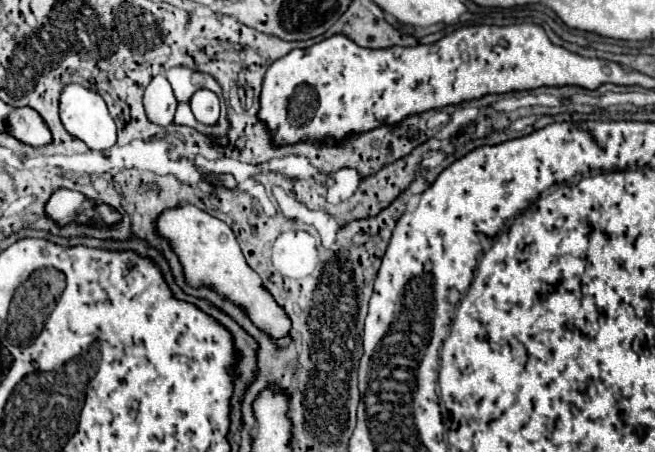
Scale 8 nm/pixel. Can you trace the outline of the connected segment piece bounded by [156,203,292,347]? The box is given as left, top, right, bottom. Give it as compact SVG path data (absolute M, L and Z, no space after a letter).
M182 203L174 209L164 209L156 219L158 235L168 239L172 251L176 253L184 279L192 287L212 287L222 297L230 299L238 307L244 309L246 317L264 333L268 333L278 347L290 345L290 317L286 317L286 311L276 303L272 293L262 285L262 279L246 259L242 257L242 251L238 247L238 241L232 233L232 229L224 223L212 217L210 213L204 213L196 205Z

